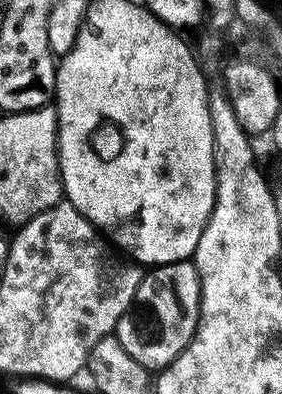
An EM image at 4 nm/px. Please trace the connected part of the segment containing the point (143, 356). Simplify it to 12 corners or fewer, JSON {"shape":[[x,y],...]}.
{"shape":[[193,261],[147,269],[116,337],[161,372],[194,338]]}

